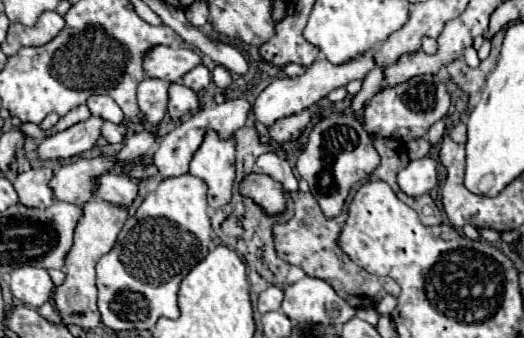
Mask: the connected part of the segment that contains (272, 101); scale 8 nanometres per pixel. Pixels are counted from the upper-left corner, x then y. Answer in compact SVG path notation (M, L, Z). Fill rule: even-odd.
M363 53L357 59L349 59L349 61L341 63L341 65L333 65L327 59L317 59L313 65L307 67L307 71L301 77L295 77L295 79L279 77L267 89L263 89L263 93L255 99L255 105L253 105L255 117L263 125L271 127L273 121L277 121L277 119L281 119L285 115L293 115L293 113L299 113L299 111L303 111L307 107L313 107L319 99L327 97L333 89L347 87L347 83L351 83L355 79L361 81L375 67L377 67L377 63L373 63L371 53Z

